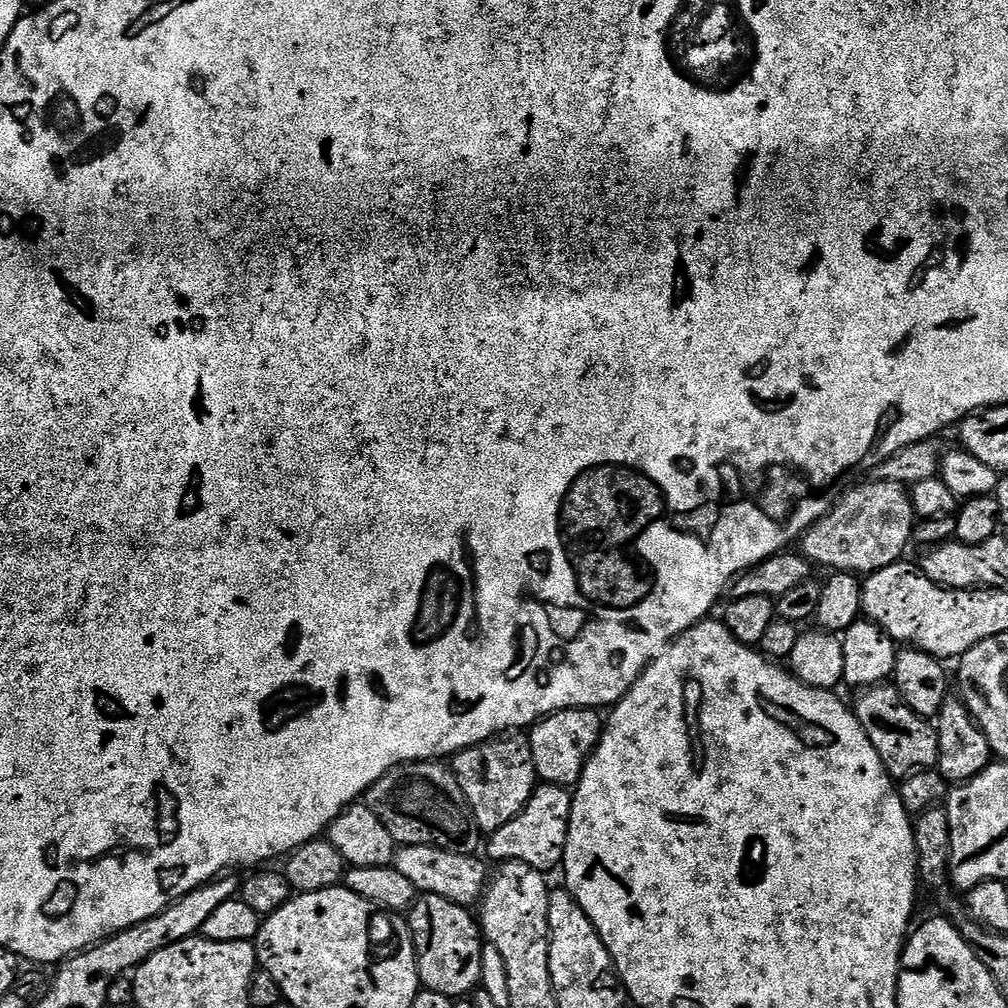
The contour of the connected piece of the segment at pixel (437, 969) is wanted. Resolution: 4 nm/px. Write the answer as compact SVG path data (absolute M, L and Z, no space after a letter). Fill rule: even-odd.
M438 894L417 895L406 916L406 926L412 931L416 947L416 965L421 985L438 994L464 998L480 988L482 950L486 943L477 917L463 904L455 904Z

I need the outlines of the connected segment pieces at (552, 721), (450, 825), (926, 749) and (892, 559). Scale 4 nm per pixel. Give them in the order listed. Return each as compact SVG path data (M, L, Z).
M567 708L531 725L527 737L534 754L537 777L546 784L576 785L584 773L586 762L596 749L601 731L601 713L591 708Z
M447 763L399 764L378 778L378 782L374 782L374 786L364 793L362 800L370 810L374 810L374 814L378 814L382 826L390 830L397 845L430 846L463 856L471 856L479 844L481 847L480 827L466 802L466 794L462 794L462 786L458 786L456 775Z
M891 683L875 684L872 688L863 689L857 696L860 697L857 698L856 704L854 703L854 711L858 722L862 726L862 730L866 730L866 738L870 738L874 750L878 750L878 754L893 780L899 782L905 776L920 771L921 768L937 767L938 734L935 727L925 717L914 714L914 710L910 710L910 706L906 706L906 702L902 702L902 694L898 694L898 690Z
M873 478L869 484L860 484L852 488L837 504L833 503L820 519L815 520L798 541L799 551L811 560L813 565L820 564L832 572L850 572L867 574L877 572L886 566L897 563L900 556L912 544L912 530L918 517L912 508L912 493L898 482L886 482Z

